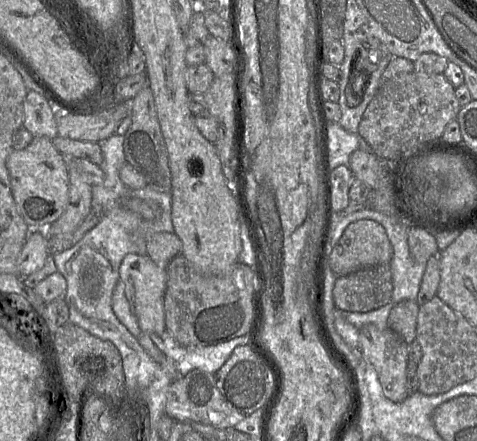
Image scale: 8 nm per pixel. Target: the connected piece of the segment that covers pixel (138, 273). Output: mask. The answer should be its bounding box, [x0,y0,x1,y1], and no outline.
[119,254,167,336]

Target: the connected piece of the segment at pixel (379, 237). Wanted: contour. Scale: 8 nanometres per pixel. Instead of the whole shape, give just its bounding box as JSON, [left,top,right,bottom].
[327,219,392,276]

